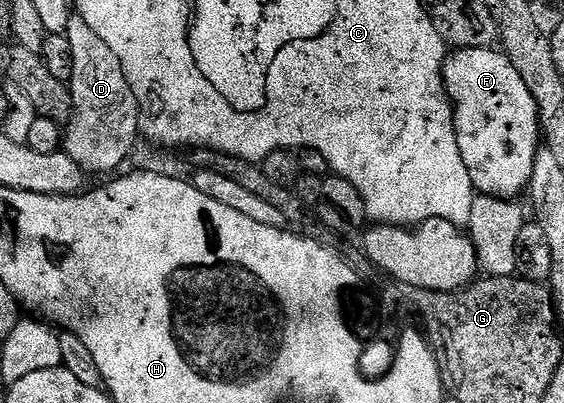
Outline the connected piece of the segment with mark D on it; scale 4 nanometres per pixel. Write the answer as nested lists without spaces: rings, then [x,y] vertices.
[[[72,17],[67,22],[66,35],[73,45],[73,77],[71,89],[71,118],[65,127],[65,150],[84,172],[118,172],[127,154],[140,138],[139,102],[121,69],[121,61],[113,49],[89,29],[85,19]]]

